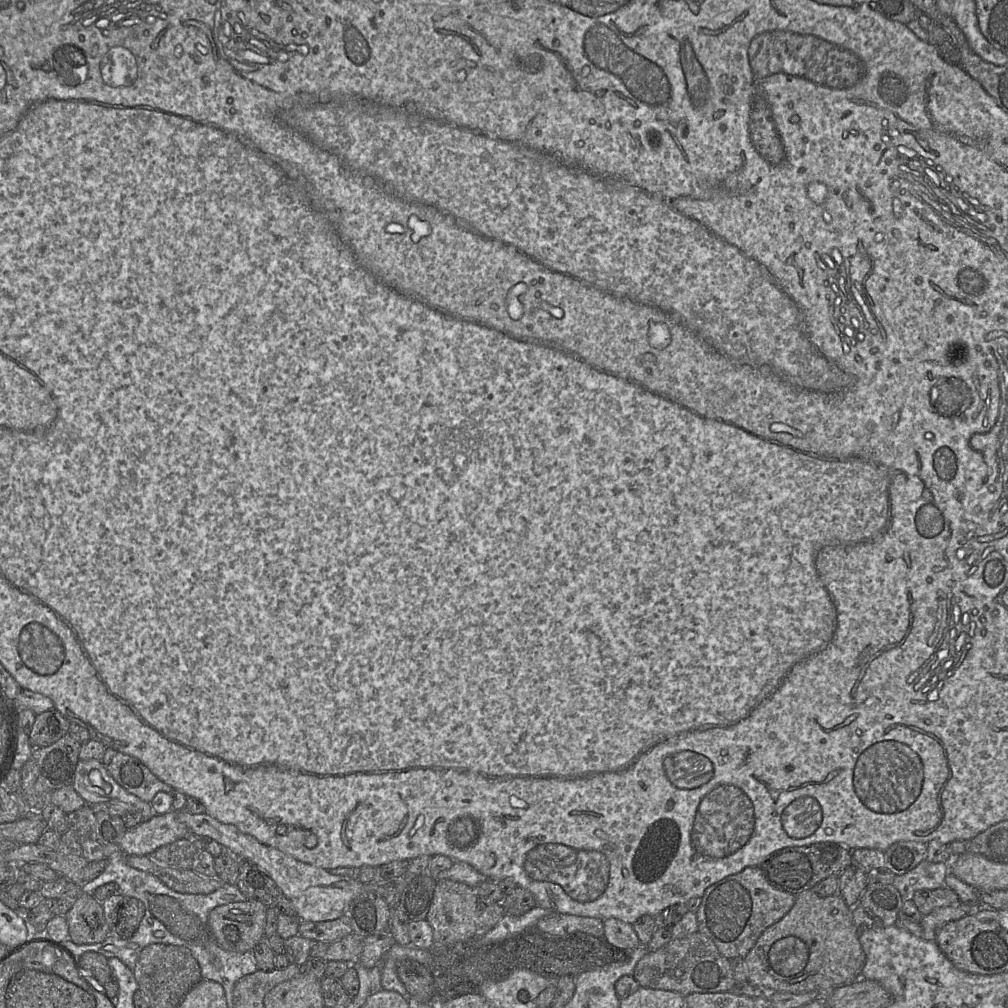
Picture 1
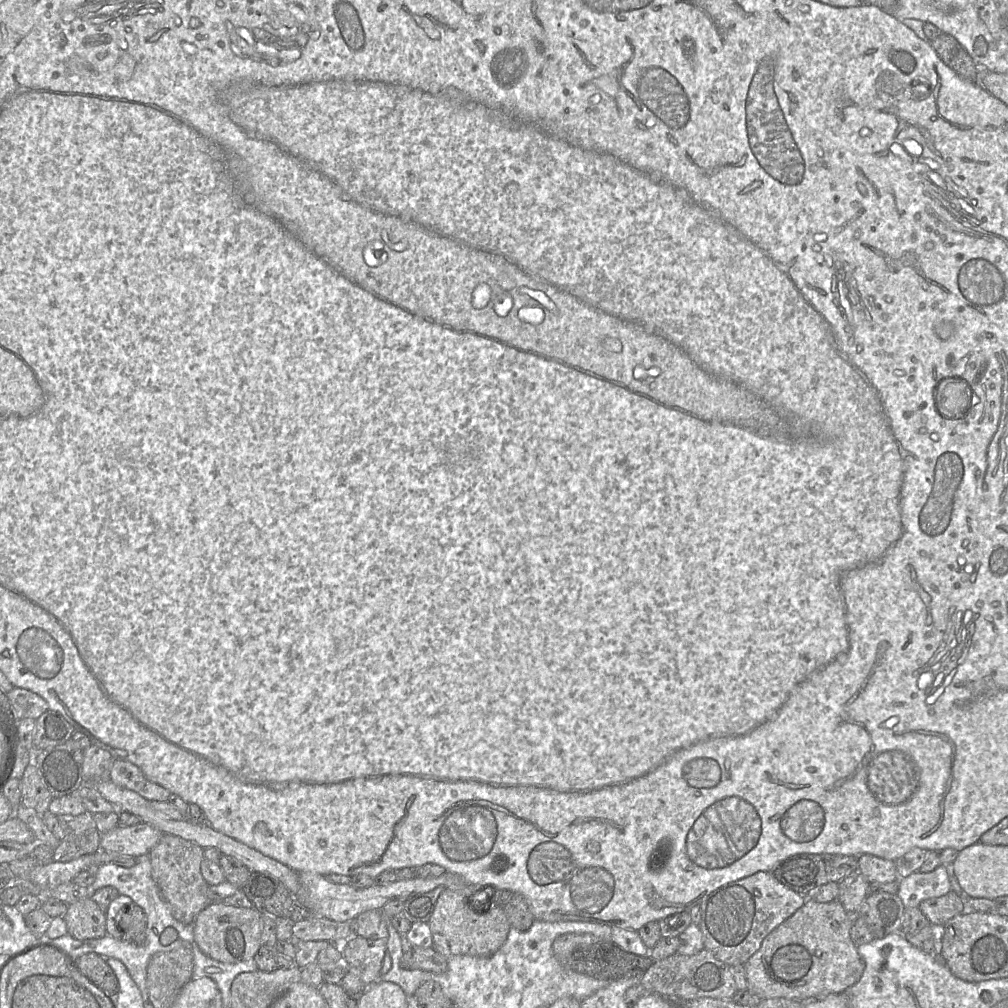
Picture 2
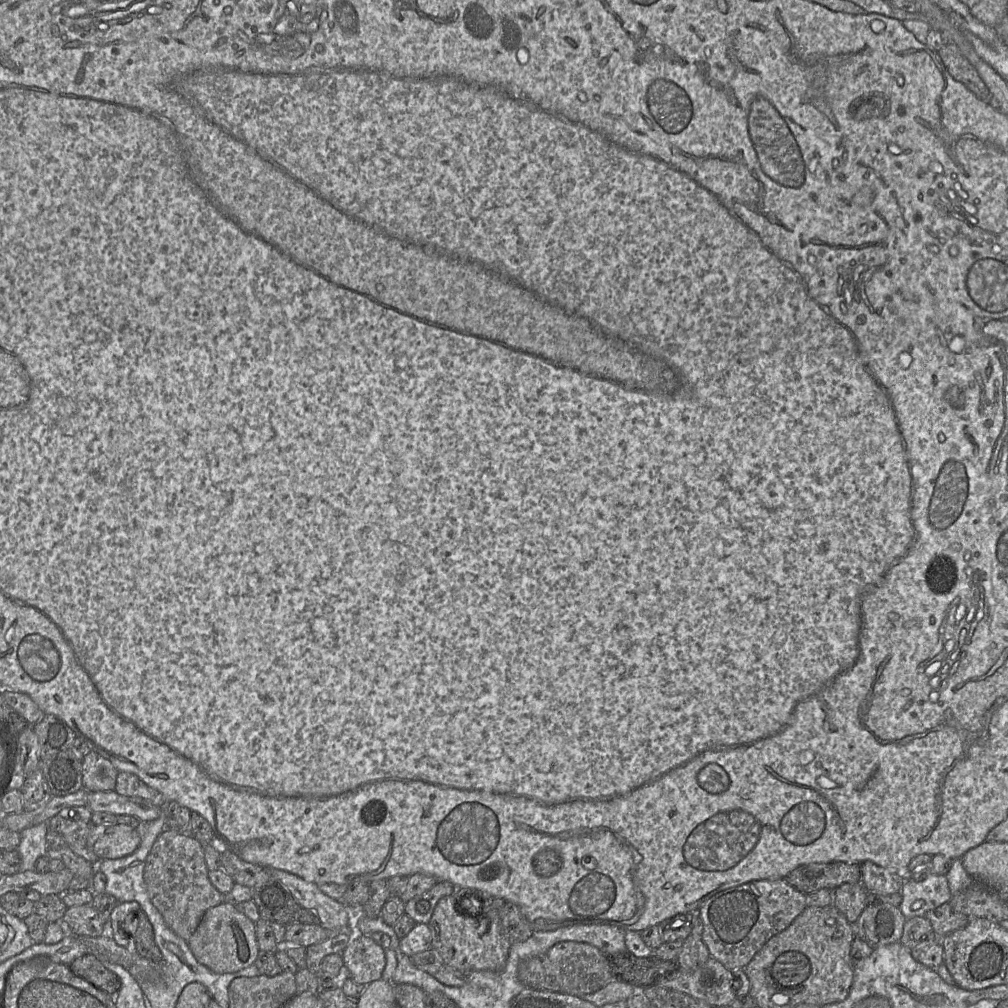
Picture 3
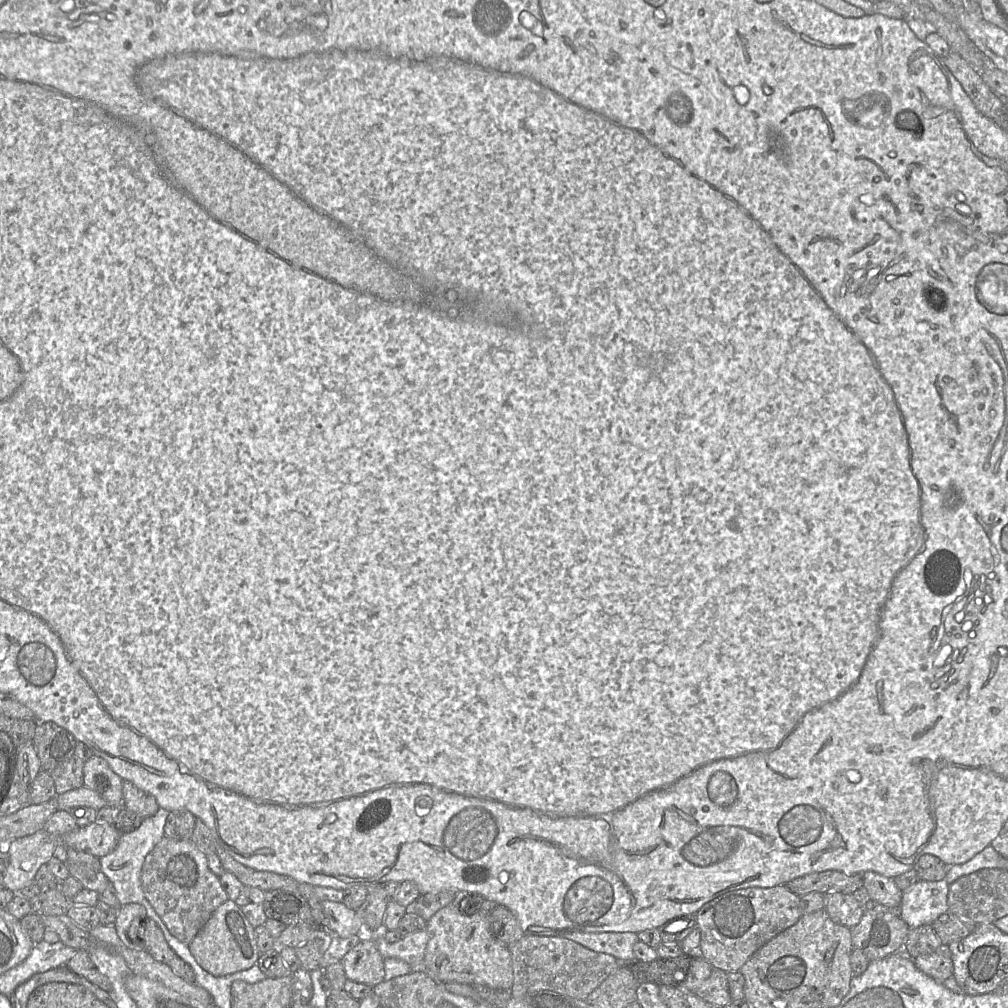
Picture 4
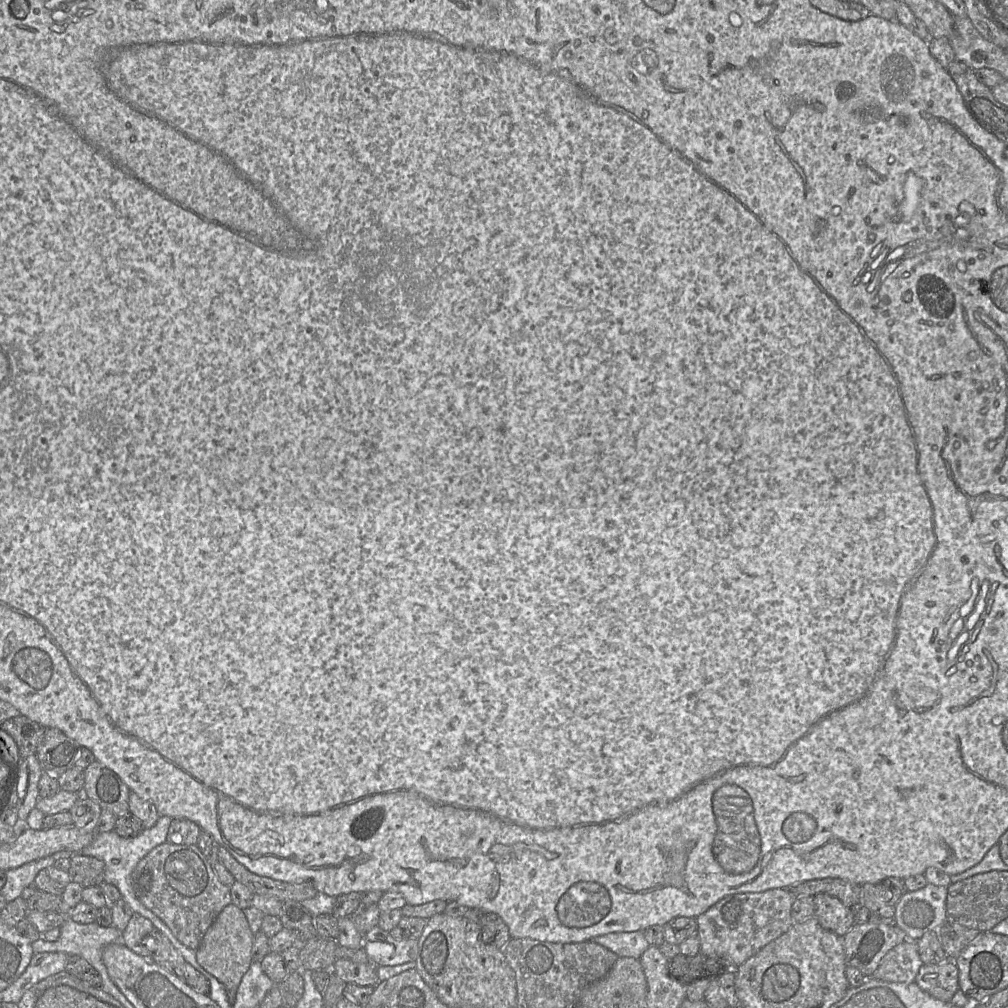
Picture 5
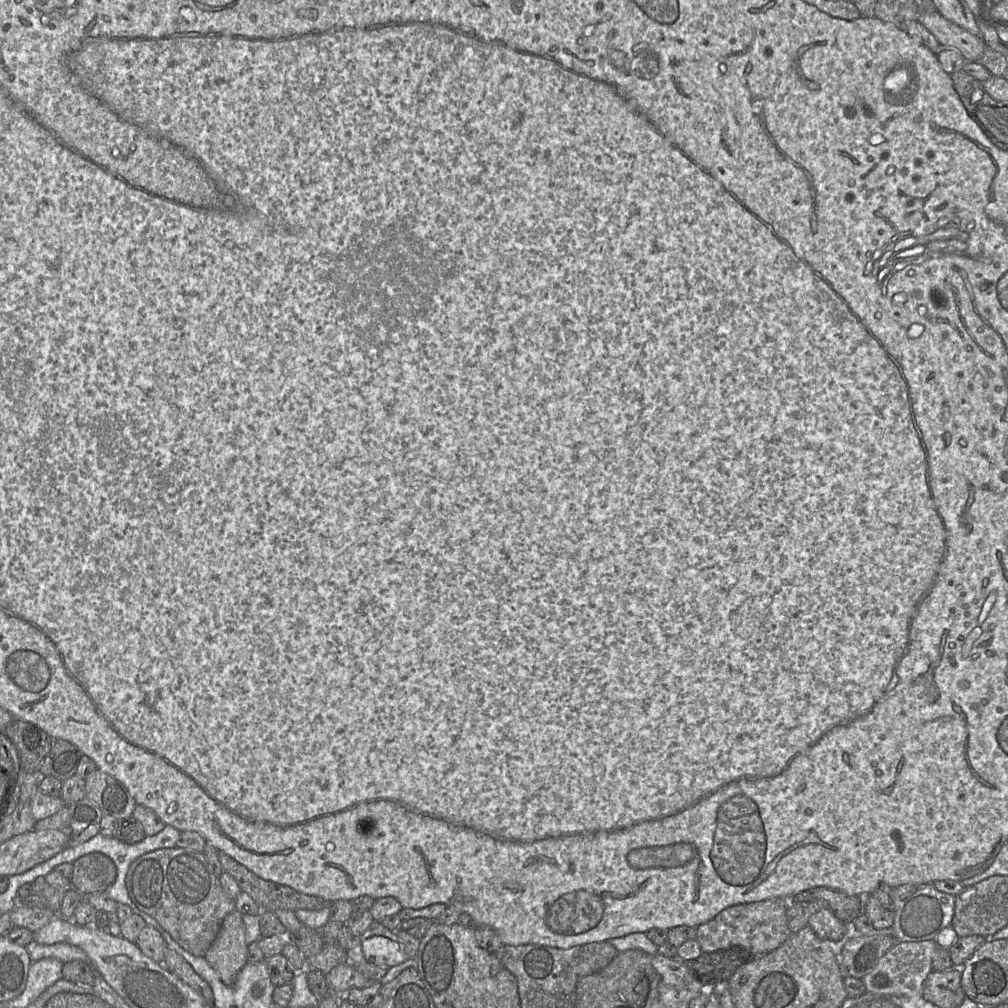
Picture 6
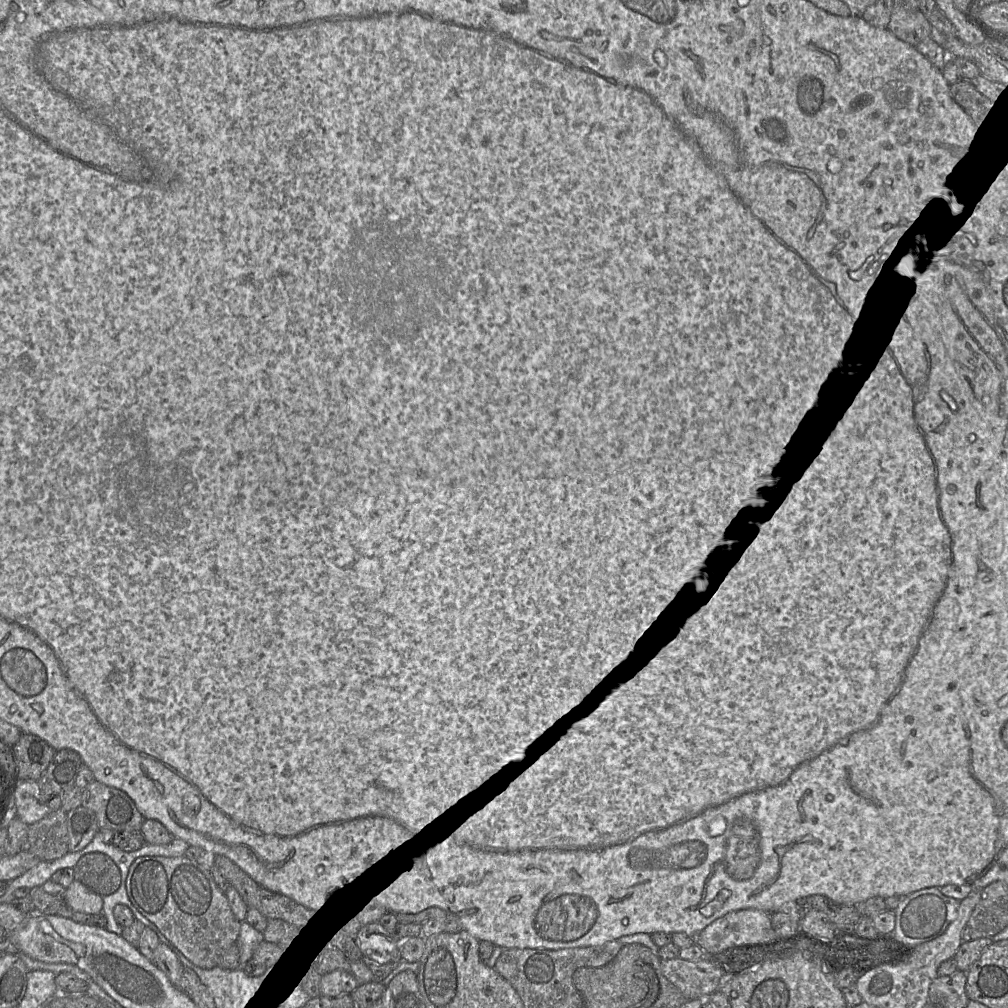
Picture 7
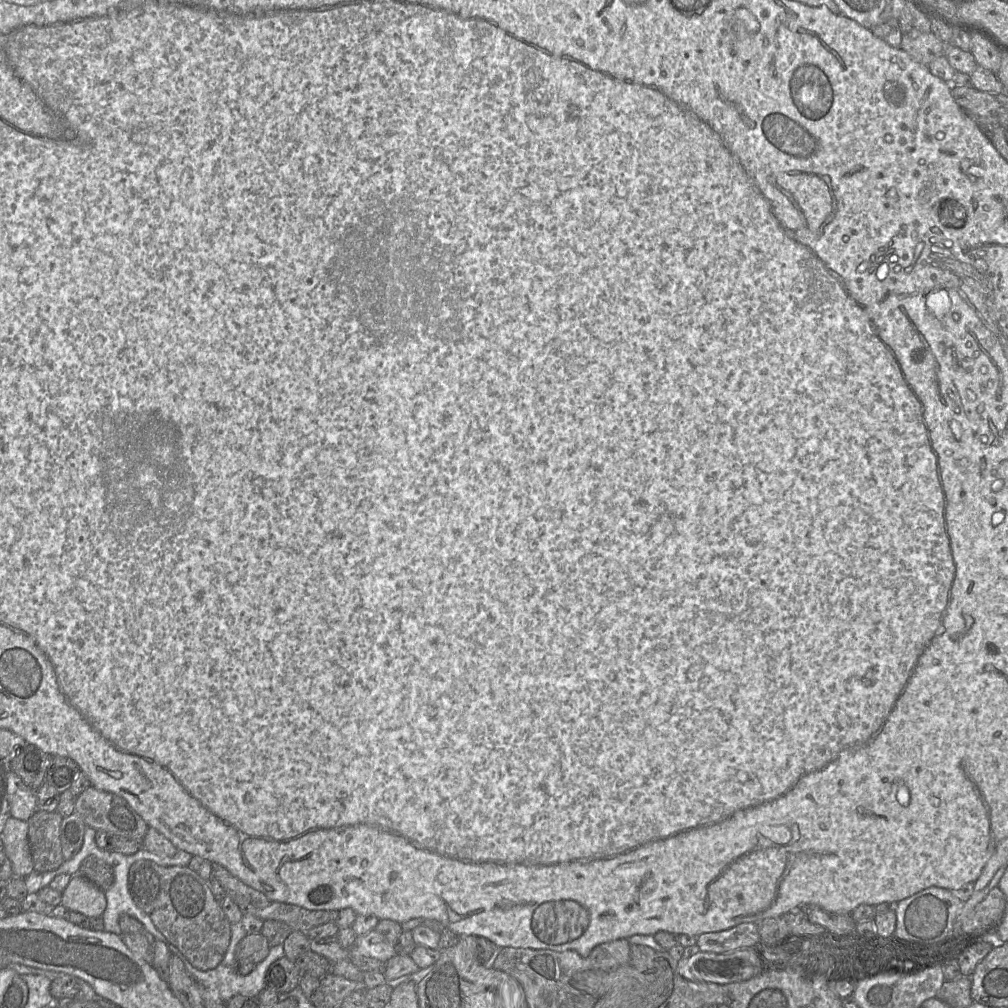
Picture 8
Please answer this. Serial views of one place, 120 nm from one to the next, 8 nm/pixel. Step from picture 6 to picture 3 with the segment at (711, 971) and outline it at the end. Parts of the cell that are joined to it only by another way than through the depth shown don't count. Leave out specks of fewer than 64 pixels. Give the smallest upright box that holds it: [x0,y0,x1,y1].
[606,950,678,989]

